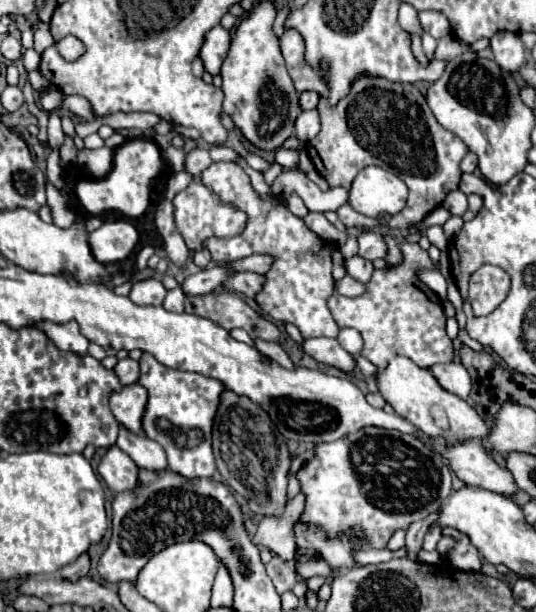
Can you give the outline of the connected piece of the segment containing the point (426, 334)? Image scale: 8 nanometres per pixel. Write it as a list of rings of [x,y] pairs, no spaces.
[[[401,244],[403,264],[375,270],[369,280],[369,290],[357,298],[343,298],[333,294],[329,298],[329,310],[339,328],[355,328],[361,332],[365,348],[363,356],[377,368],[385,368],[393,356],[407,356],[421,368],[431,368],[439,362],[453,360],[453,344],[445,332],[445,314],[441,304],[437,304],[435,294],[419,284],[415,272],[419,268],[431,268],[433,262],[419,244]]]

